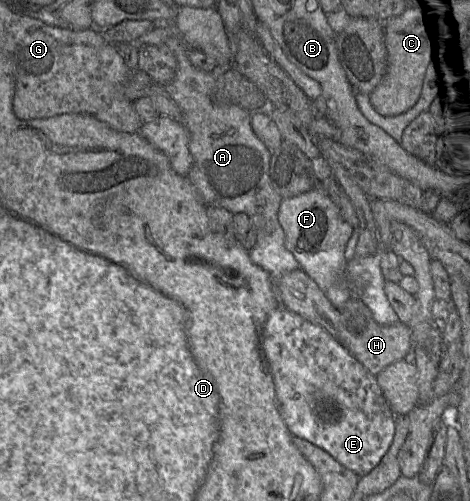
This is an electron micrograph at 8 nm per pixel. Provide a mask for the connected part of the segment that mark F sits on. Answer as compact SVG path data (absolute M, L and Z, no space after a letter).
M321 189L312 190L281 201L278 221L285 233L285 246L294 255L301 269L314 280L336 308L351 297L346 277L345 248L353 228L340 214L338 207Z

